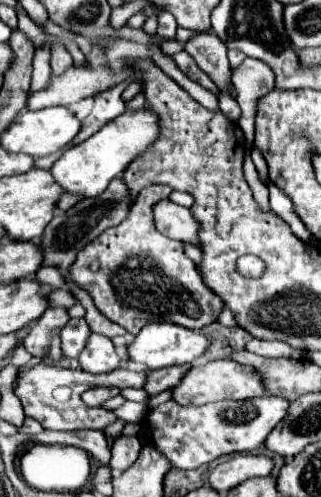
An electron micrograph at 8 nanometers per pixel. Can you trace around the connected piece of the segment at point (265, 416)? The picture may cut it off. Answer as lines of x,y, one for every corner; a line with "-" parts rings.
260,396
252,400
222,400
200,408
176,406
174,400
160,404
156,410
148,412
146,420
152,426
152,442
162,454
172,462
174,468
192,470
202,464
216,460
218,456
232,452
252,452
264,444
266,436
274,426
286,416
290,402
280,396

